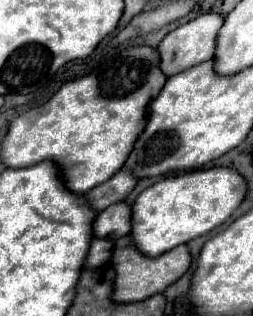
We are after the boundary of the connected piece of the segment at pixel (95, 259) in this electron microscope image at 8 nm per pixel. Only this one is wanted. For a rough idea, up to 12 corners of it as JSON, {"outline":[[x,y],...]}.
{"outline":[[110,240],[90,244],[84,270],[110,262]]}

